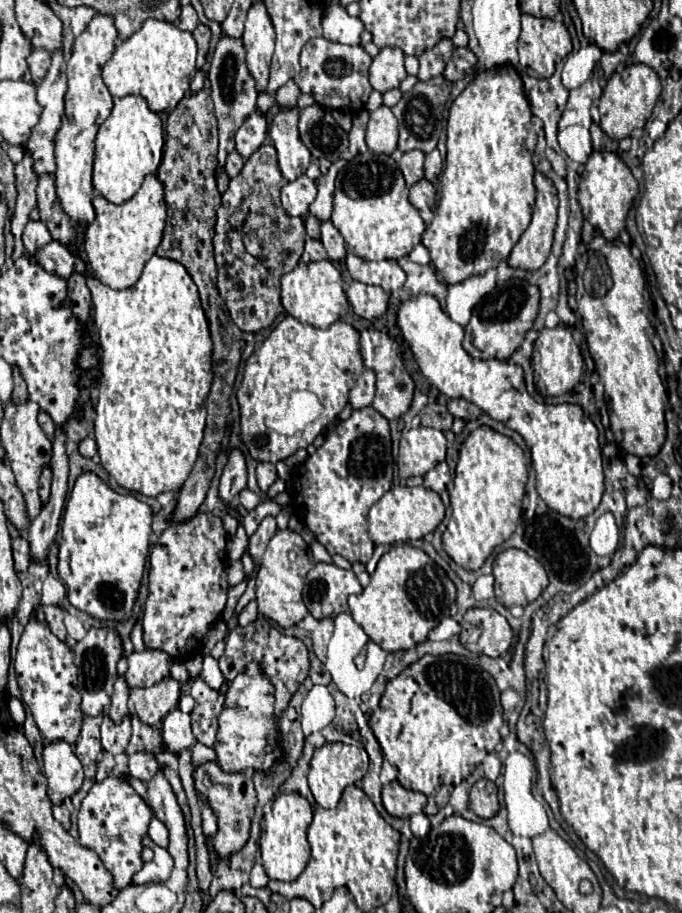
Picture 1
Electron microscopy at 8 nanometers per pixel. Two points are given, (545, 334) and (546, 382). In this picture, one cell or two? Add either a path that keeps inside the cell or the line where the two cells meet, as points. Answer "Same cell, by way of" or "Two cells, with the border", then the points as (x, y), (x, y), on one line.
Same cell, by way of (554, 339), (556, 367)

